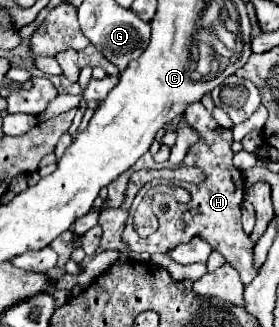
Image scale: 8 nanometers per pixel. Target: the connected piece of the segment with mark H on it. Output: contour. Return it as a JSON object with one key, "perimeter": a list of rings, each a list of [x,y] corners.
{"perimeter":[[[201,102],[191,104],[189,110],[183,114],[183,118],[193,130],[197,130],[201,140],[195,142],[187,150],[187,156],[181,162],[181,166],[197,166],[207,174],[207,178],[203,180],[203,184],[183,184],[191,194],[191,202],[177,204],[173,210],[171,208],[166,210],[166,196],[155,194],[152,208],[158,219],[159,226],[147,238],[140,237],[133,227],[134,212],[149,190],[149,184],[143,186],[137,193],[129,210],[129,216],[122,234],[123,242],[134,252],[167,254],[167,252],[171,252],[171,248],[175,248],[175,246],[179,246],[183,242],[191,242],[191,238],[197,236],[197,238],[209,242],[211,248],[221,252],[225,256],[225,260],[239,272],[243,284],[249,284],[257,276],[257,270],[253,268],[253,242],[241,228],[241,208],[245,188],[241,172],[233,166],[231,128],[221,128],[213,120],[213,116],[205,110],[205,106]]]}

